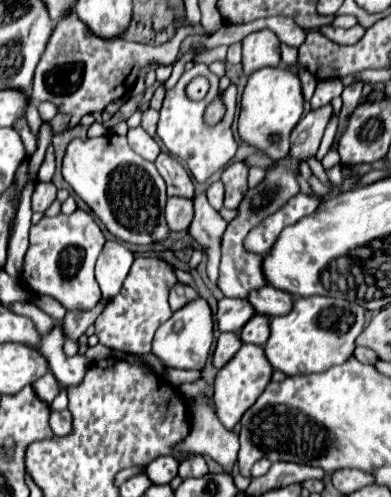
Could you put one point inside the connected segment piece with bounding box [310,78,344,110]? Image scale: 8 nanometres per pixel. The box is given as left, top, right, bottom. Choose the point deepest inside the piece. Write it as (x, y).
(325, 91)

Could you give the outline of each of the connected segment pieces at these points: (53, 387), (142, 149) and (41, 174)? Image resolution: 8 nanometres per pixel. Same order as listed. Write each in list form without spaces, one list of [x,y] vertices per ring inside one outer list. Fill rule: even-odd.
[[[48,372],[38,382],[34,382],[34,390],[36,390],[36,395],[42,401],[50,405],[56,396],[58,396],[58,392],[60,392],[60,384],[54,378],[54,374]]]
[[[142,126],[130,128],[128,134],[126,134],[126,138],[128,138],[130,148],[132,148],[136,154],[140,154],[142,158],[150,160],[150,162],[154,162],[156,156],[160,154],[160,148],[158,148],[156,140],[154,140],[150,134],[146,134]]]
[[[48,146],[44,162],[42,162],[40,170],[38,170],[38,180],[48,182],[48,180],[52,180],[52,174],[54,174],[54,150],[52,150],[52,146]]]

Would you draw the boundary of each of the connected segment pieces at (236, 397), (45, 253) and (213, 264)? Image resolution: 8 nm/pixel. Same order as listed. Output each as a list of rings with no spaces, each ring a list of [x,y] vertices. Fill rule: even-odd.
[[[244,344],[236,356],[218,372],[214,380],[214,404],[216,404],[216,416],[224,424],[224,428],[232,430],[242,414],[258,400],[258,396],[264,392],[264,388],[272,380],[274,368],[270,366],[264,348],[256,344]]]
[[[76,210],[70,216],[64,214],[58,214],[54,218],[44,216],[36,226],[30,228],[30,246],[24,256],[20,280],[28,290],[58,300],[70,312],[90,310],[102,298],[92,270],[104,242],[106,238],[100,226],[84,210]]]
[[[204,192],[194,198],[194,220],[190,224],[190,236],[202,246],[206,256],[206,272],[210,282],[218,282],[218,262],[220,262],[220,238],[226,220],[208,204]]]

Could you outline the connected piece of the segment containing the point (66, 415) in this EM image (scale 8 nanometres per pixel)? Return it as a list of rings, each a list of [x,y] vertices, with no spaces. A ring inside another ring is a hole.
[[[70,410],[52,412],[50,414],[50,426],[56,436],[68,436],[72,432],[72,414]]]

